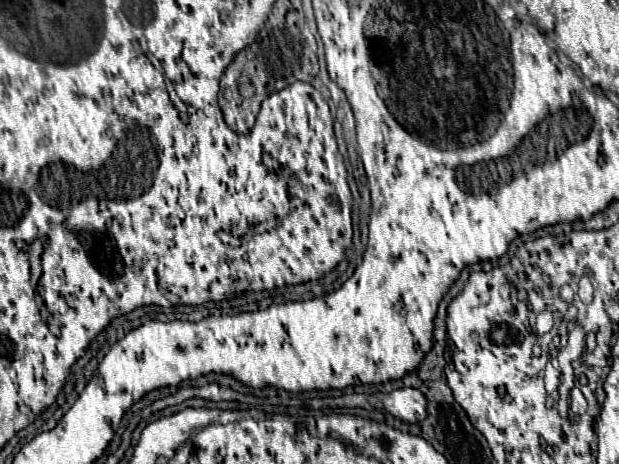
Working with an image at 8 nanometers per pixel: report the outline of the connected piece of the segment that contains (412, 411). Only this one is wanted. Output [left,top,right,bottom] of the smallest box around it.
[376,388,426,422]

